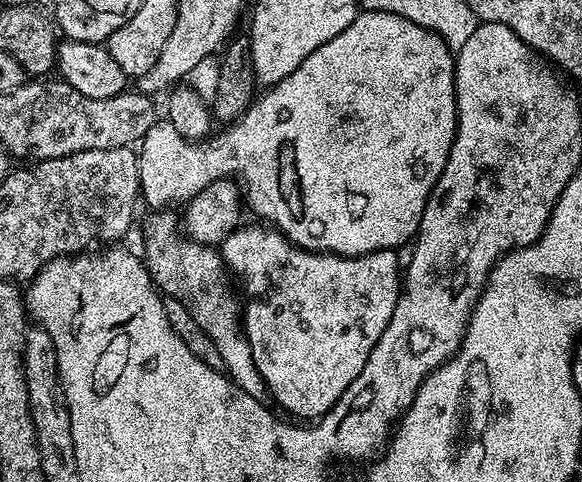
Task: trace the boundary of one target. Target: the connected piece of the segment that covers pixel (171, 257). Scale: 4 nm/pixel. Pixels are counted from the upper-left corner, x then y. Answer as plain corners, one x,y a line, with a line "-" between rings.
171,211
152,212
152,217
143,229
141,253
156,289
163,297
177,299
177,303
181,303
181,307
193,315
197,327
201,327
201,331
213,339
213,347
217,347
223,369
233,384
253,395
253,399
266,402
269,397
267,384
263,382
261,371
253,361
251,344
241,320
241,297
231,290
232,278
223,261
222,252
218,248
191,240
181,228
180,218
178,221
167,212

